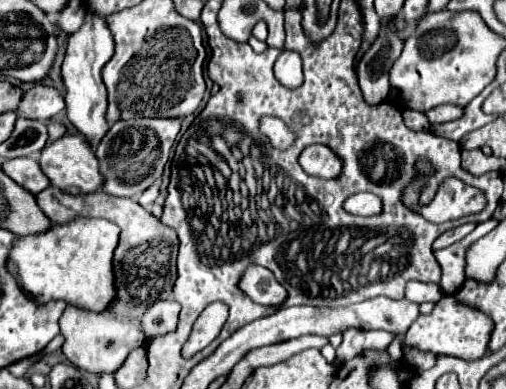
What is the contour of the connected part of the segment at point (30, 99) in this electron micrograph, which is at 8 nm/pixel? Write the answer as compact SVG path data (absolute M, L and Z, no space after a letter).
M37 83L29 91L25 91L21 105L19 105L19 111L27 119L39 119L39 121L53 119L63 109L65 109L63 95L55 87L47 87L41 83Z

